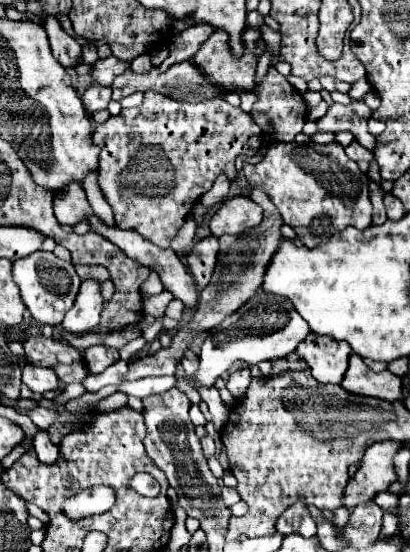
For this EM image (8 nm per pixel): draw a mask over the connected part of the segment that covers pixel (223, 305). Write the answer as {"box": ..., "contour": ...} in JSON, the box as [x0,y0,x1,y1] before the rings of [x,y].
{"box":[123,189,283,381],"contour":[[[253,189],[251,191],[251,199],[265,209],[263,223],[259,223],[257,227],[253,227],[251,231],[247,231],[245,235],[239,235],[239,237],[237,235],[219,237],[221,249],[219,249],[217,267],[215,267],[215,273],[211,277],[211,283],[199,295],[199,305],[193,311],[191,321],[183,329],[177,331],[177,335],[173,337],[173,343],[171,343],[169,349],[161,349],[157,355],[145,355],[145,357],[139,357],[139,359],[131,361],[129,363],[129,371],[125,373],[123,381],[135,381],[135,379],[151,377],[151,375],[173,375],[177,363],[183,357],[183,351],[187,351],[191,347],[195,337],[201,335],[203,331],[211,331],[217,325],[221,325],[221,321],[227,315],[235,313],[237,309],[241,309],[243,303],[247,303],[255,295],[255,291],[261,287],[263,275],[267,271],[267,265],[269,265],[273,253],[277,251],[277,247],[281,243],[281,231],[279,229],[283,225],[283,219],[275,211],[275,207],[267,199],[267,195],[263,195],[263,191]]]}

